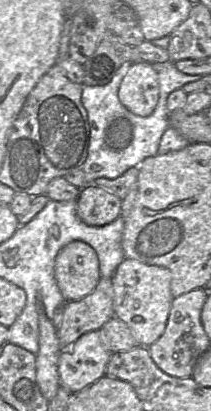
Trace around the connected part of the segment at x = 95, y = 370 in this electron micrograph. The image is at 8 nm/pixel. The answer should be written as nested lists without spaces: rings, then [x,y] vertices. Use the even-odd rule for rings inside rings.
[[[99,330],[83,334],[60,353],[60,386],[69,393],[76,393],[92,385],[106,374],[110,356]]]

